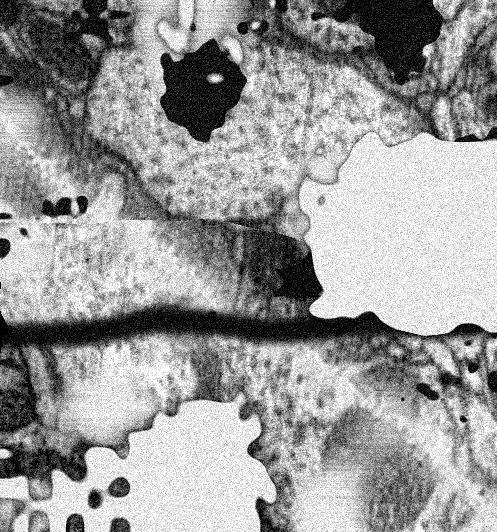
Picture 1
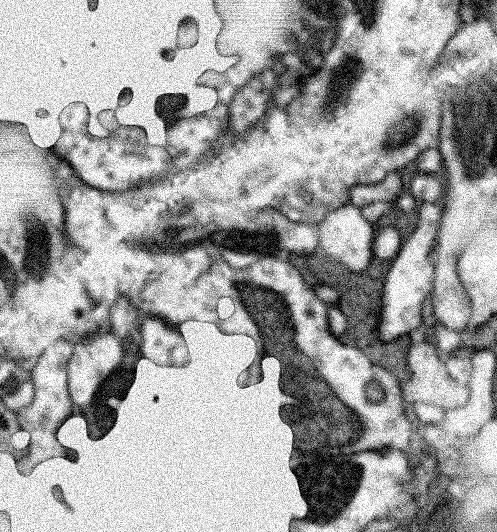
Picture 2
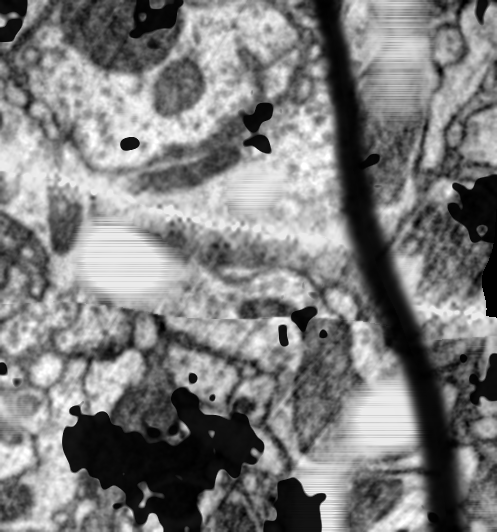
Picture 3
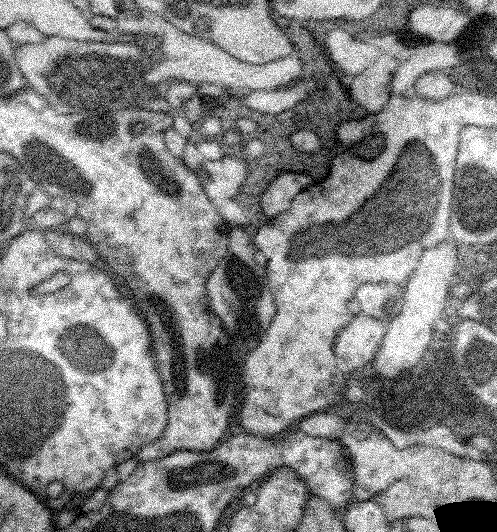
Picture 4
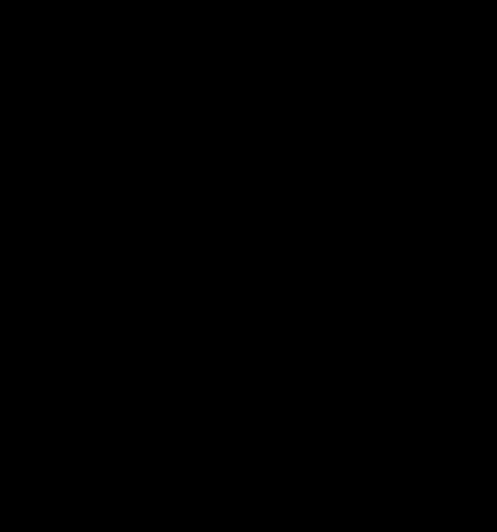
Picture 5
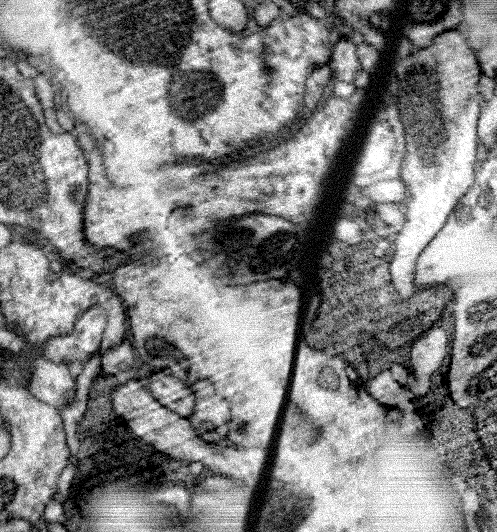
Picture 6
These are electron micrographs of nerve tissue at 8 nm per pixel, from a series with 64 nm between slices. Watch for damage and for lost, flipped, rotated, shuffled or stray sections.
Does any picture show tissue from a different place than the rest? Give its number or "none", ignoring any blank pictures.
1

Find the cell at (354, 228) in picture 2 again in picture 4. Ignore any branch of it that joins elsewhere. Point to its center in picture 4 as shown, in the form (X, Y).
(223, 177)

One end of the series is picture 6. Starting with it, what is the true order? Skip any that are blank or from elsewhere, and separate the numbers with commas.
6, 4, 3, 2

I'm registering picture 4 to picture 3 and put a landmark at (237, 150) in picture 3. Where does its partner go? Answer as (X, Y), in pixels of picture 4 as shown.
(147, 292)

